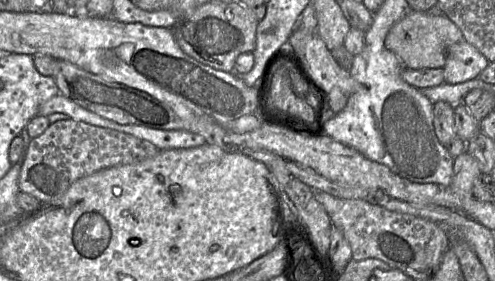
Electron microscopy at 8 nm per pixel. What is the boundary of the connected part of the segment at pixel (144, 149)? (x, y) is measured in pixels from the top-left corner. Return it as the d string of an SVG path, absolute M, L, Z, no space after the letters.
M72 118L50 123L38 137L32 138L27 145L19 175L19 189L36 197L41 204L54 201L78 179L100 170L119 165L136 164L156 156L160 150L150 141L137 138L120 131L97 127Z

